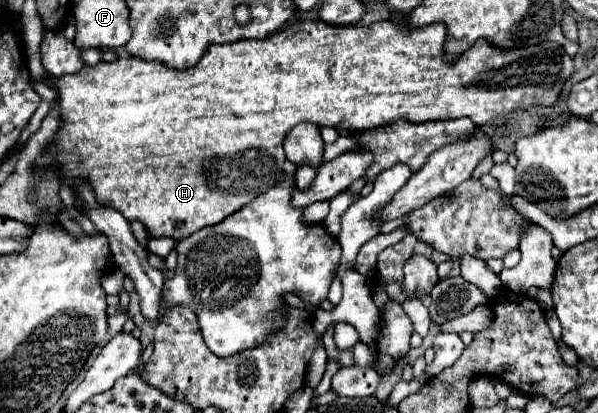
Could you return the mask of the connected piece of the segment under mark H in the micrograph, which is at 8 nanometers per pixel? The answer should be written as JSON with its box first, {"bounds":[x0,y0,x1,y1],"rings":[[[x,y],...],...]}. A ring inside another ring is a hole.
{"bounds":[32,20,574,240],"rings":[[[304,20],[304,22],[294,22],[292,26],[264,38],[264,40],[238,40],[232,44],[212,44],[200,58],[200,62],[188,70],[172,70],[162,66],[160,62],[146,62],[140,58],[116,58],[114,62],[98,62],[96,66],[84,64],[80,72],[76,74],[66,74],[64,78],[54,78],[46,76],[44,84],[54,88],[58,92],[58,102],[60,102],[60,130],[54,134],[50,146],[42,152],[40,158],[32,164],[36,172],[44,172],[46,168],[54,168],[56,176],[64,180],[64,184],[72,190],[76,198],[76,208],[84,214],[84,202],[78,194],[78,180],[86,180],[92,186],[92,192],[96,194],[96,200],[104,208],[114,208],[128,222],[142,222],[144,228],[150,232],[150,236],[160,238],[168,236],[174,240],[182,240],[196,230],[204,226],[212,226],[216,222],[222,222],[226,216],[234,214],[242,206],[246,206],[250,200],[254,200],[258,194],[264,194],[266,190],[274,188],[278,184],[276,178],[282,176],[282,164],[286,160],[282,144],[286,134],[300,122],[314,122],[318,126],[332,126],[338,132],[360,132],[360,130],[370,130],[378,126],[392,124],[396,120],[408,120],[408,122],[428,122],[428,120],[456,120],[456,118],[470,118],[476,126],[490,124],[496,118],[504,118],[514,110],[526,110],[532,106],[554,106],[556,100],[560,98],[560,92],[564,88],[564,82],[570,78],[574,70],[572,58],[564,52],[560,44],[552,42],[542,42],[536,46],[528,48],[518,48],[518,50],[500,50],[494,46],[488,46],[488,42],[478,40],[468,52],[462,54],[462,58],[454,64],[444,62],[442,46],[444,46],[444,34],[446,28],[442,24],[428,24],[418,30],[406,30],[398,28],[394,22],[384,20],[376,22],[366,28],[348,28],[348,26],[330,26],[322,20]]]}

